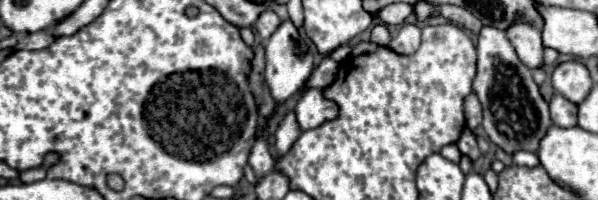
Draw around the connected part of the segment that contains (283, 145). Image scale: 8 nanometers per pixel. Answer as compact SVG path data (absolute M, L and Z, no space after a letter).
M286 112L284 120L278 124L276 130L276 150L278 154L288 154L288 150L292 148L292 144L298 140L298 136L302 134L296 114L294 112Z

